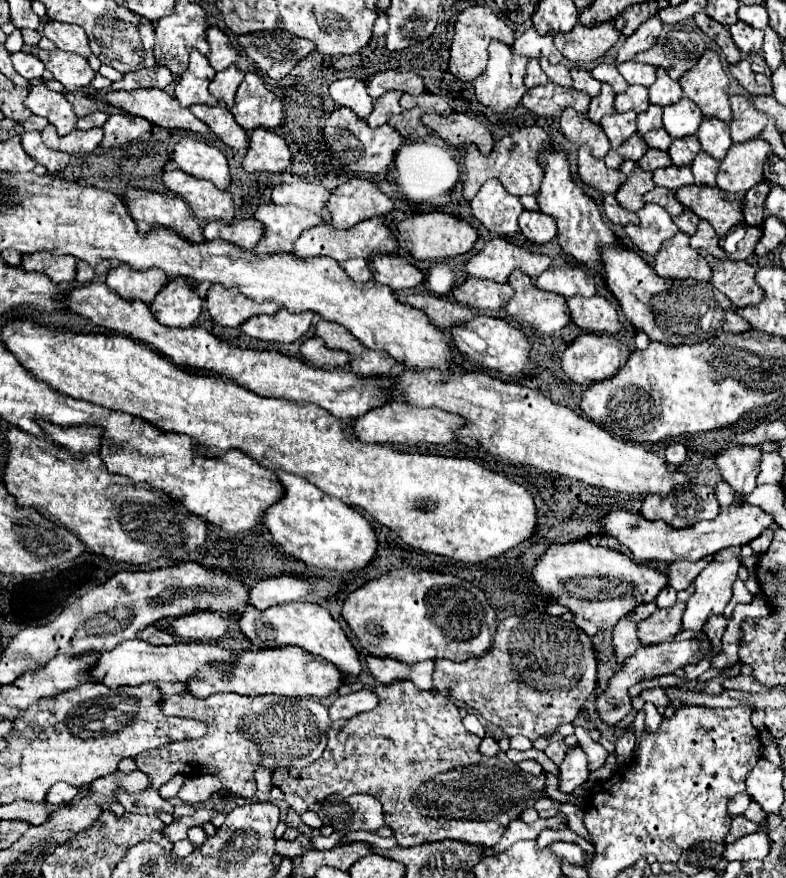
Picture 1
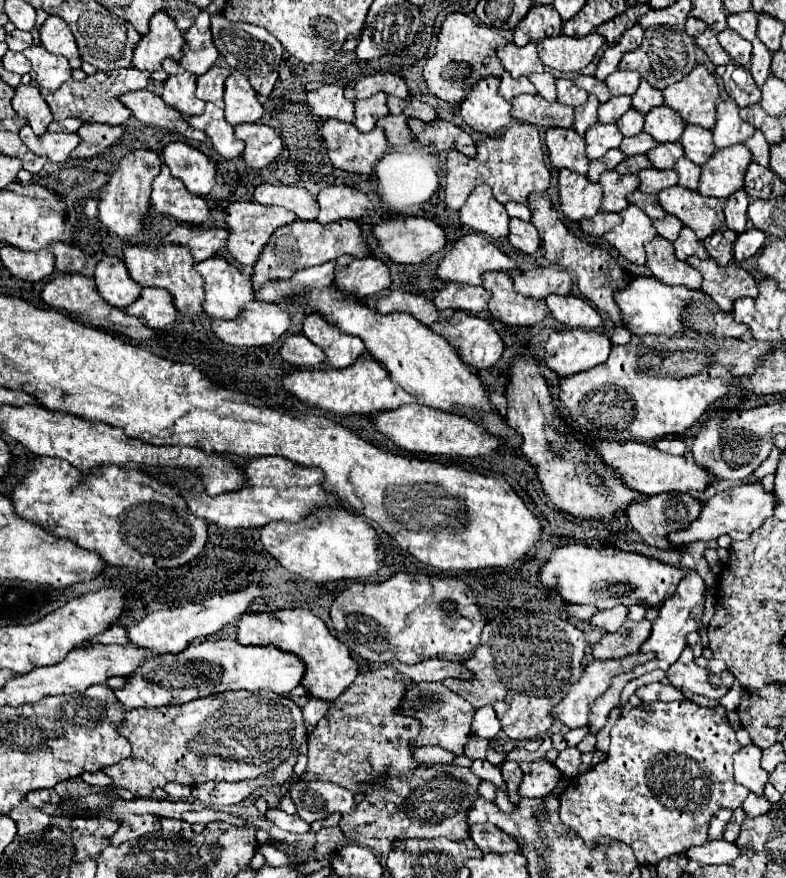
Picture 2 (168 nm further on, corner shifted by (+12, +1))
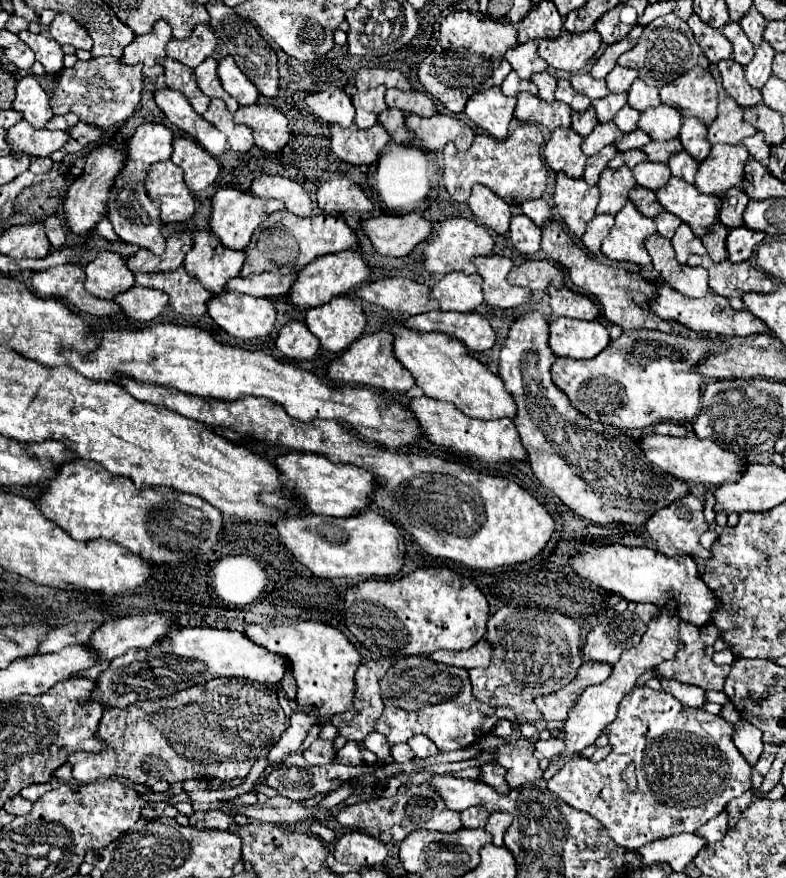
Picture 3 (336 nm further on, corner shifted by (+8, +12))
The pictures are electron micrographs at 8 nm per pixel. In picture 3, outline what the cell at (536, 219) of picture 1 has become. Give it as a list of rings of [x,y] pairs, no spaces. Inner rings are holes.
[[[514,216],[510,220],[510,240],[522,254],[536,254],[540,250],[542,230],[528,216]]]

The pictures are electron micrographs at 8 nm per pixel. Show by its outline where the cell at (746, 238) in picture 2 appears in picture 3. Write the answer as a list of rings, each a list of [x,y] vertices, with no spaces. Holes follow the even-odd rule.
[[[744,226],[730,230],[726,238],[726,250],[728,250],[728,260],[730,262],[744,262],[752,256],[754,248],[764,240],[762,232],[752,232]]]

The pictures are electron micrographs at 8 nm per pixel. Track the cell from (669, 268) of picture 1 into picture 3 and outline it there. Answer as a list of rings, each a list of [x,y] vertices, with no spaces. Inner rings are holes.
[[[656,234],[648,238],[644,246],[652,258],[654,270],[660,274],[660,280],[664,284],[670,284],[676,292],[690,298],[702,298],[708,292],[708,274],[704,272],[704,268],[678,264],[670,240],[664,240]]]

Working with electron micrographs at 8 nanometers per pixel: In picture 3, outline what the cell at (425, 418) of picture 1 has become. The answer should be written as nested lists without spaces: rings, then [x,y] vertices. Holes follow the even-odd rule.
[[[420,396],[414,398],[410,404],[416,420],[420,422],[426,438],[434,444],[446,446],[446,448],[454,448],[458,452],[464,454],[474,454],[476,458],[480,458],[482,462],[488,464],[498,464],[498,462],[510,462],[510,460],[526,460],[526,450],[520,444],[520,436],[516,432],[516,426],[512,420],[508,418],[500,418],[500,420],[476,420],[470,418],[466,414],[462,414],[458,408],[454,408],[448,402],[438,402],[434,398],[428,396]]]

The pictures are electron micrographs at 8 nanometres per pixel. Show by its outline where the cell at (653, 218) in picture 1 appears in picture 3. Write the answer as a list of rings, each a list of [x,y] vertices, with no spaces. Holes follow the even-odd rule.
[[[628,202],[618,214],[612,230],[602,240],[602,254],[616,262],[634,262],[640,266],[650,264],[650,256],[644,248],[644,240],[656,234],[654,220],[640,216],[636,206]]]

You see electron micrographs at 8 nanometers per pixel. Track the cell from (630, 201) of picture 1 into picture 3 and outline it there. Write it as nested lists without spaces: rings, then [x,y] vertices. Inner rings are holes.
[[[606,168],[600,174],[600,202],[596,212],[598,214],[618,214],[624,204],[628,202],[628,190],[632,190],[636,186],[636,180],[632,180],[632,172],[630,168]]]

